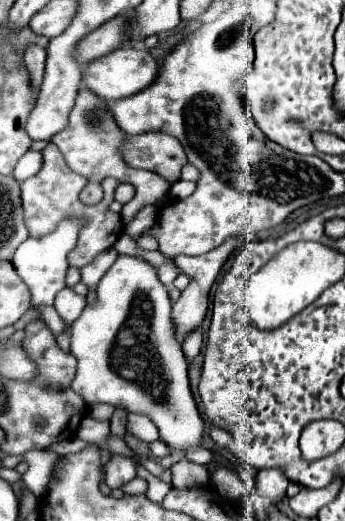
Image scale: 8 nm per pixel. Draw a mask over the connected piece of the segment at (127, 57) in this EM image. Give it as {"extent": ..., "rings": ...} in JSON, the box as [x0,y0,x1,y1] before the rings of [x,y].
{"extent":[85,48,159,100],"rings":[[[117,48],[109,56],[103,56],[95,62],[91,62],[91,66],[85,74],[85,84],[89,86],[89,90],[93,90],[97,96],[101,96],[105,100],[123,100],[123,98],[129,98],[129,96],[145,90],[147,86],[151,86],[153,80],[157,78],[157,74],[159,74],[159,64],[149,54],[149,50]]]}

